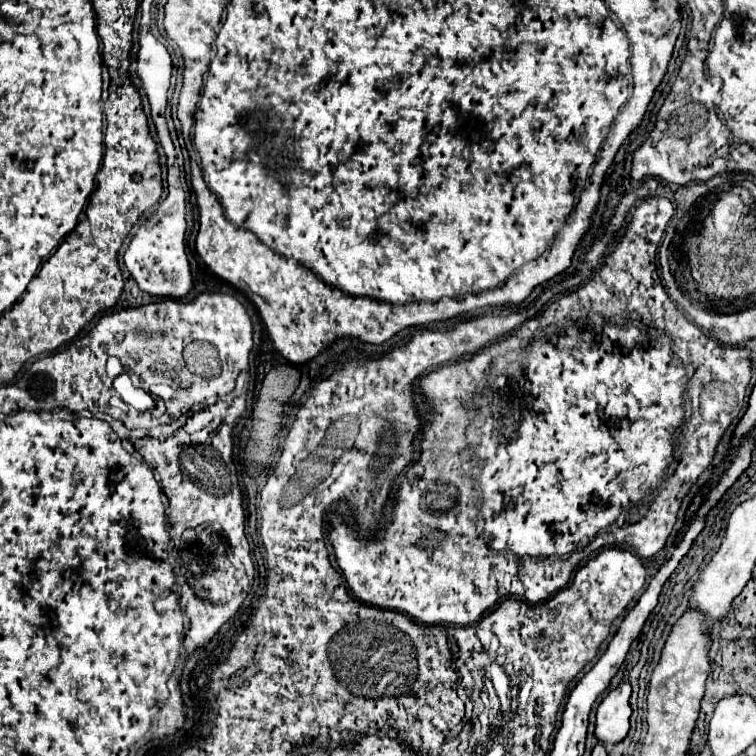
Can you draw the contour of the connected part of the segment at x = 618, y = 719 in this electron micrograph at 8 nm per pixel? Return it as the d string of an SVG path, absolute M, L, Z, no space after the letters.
M621 683L617 689L609 691L605 699L599 703L597 723L595 723L595 737L599 743L611 747L625 739L631 717L629 697L631 697L631 685Z

